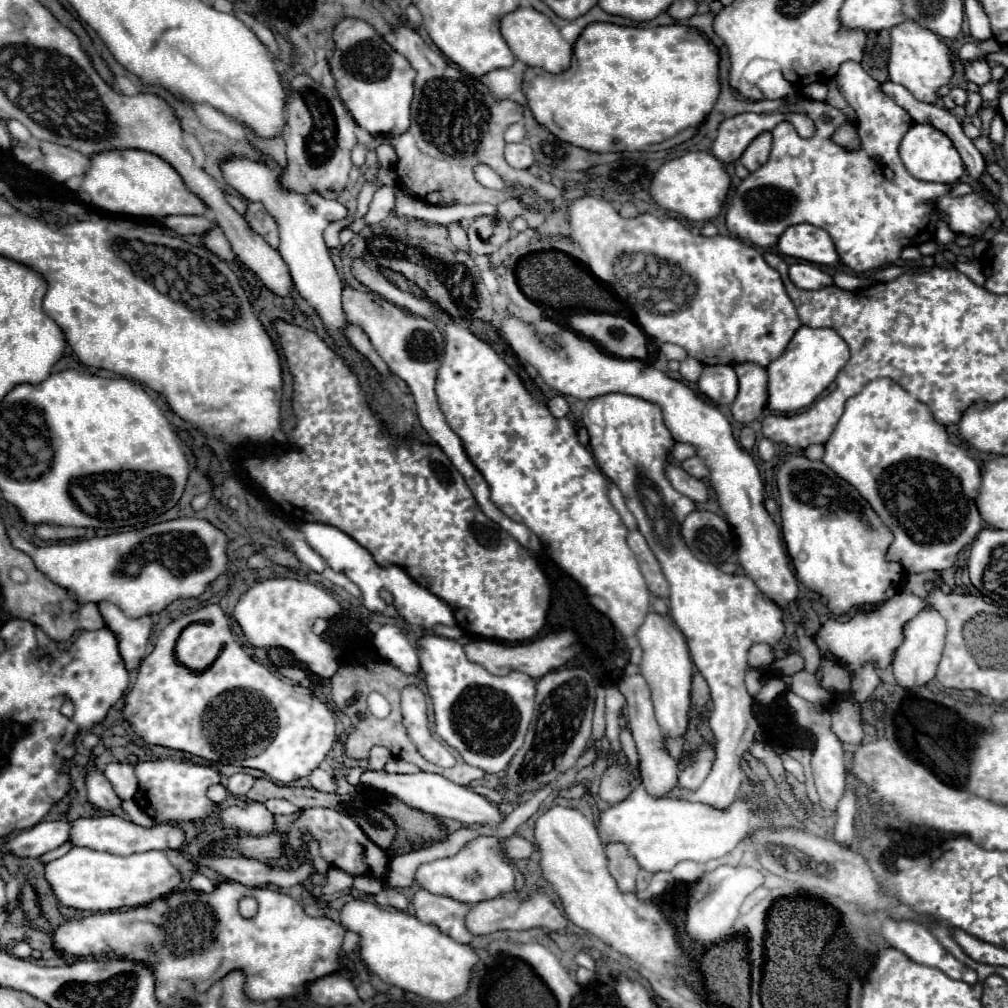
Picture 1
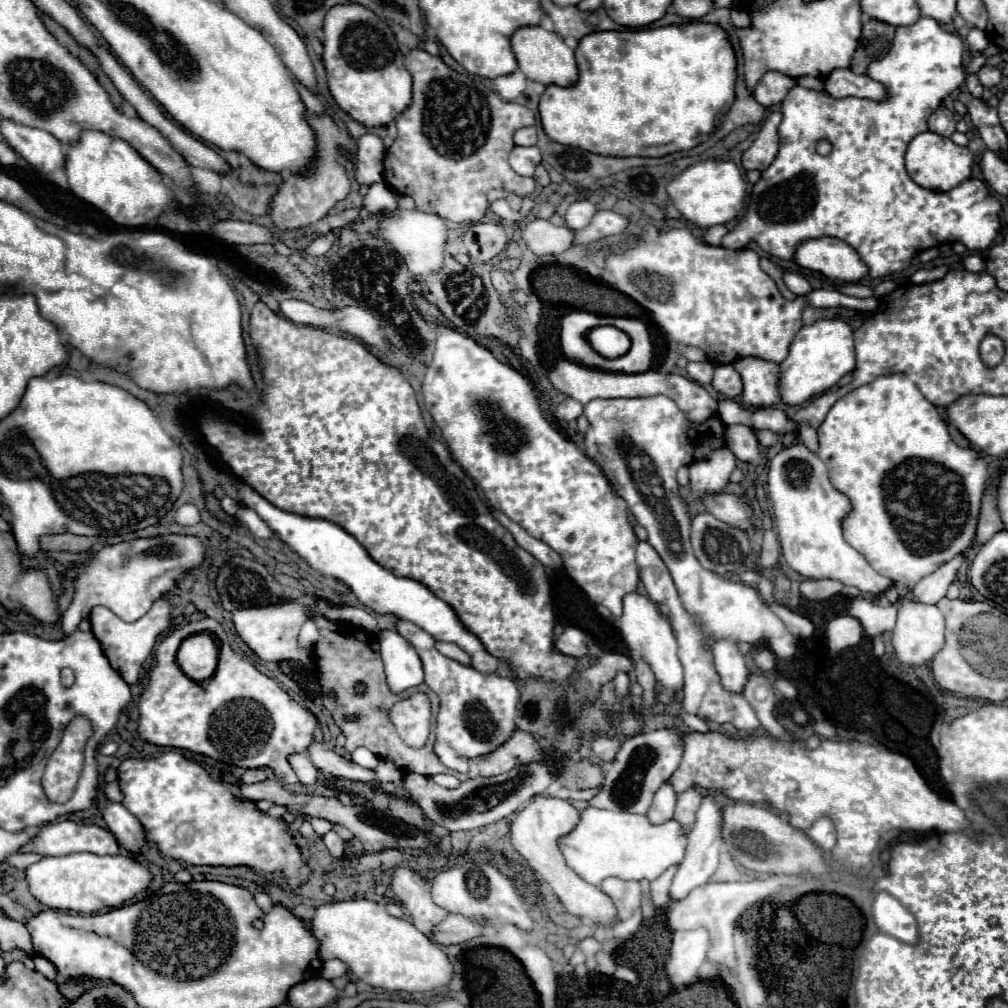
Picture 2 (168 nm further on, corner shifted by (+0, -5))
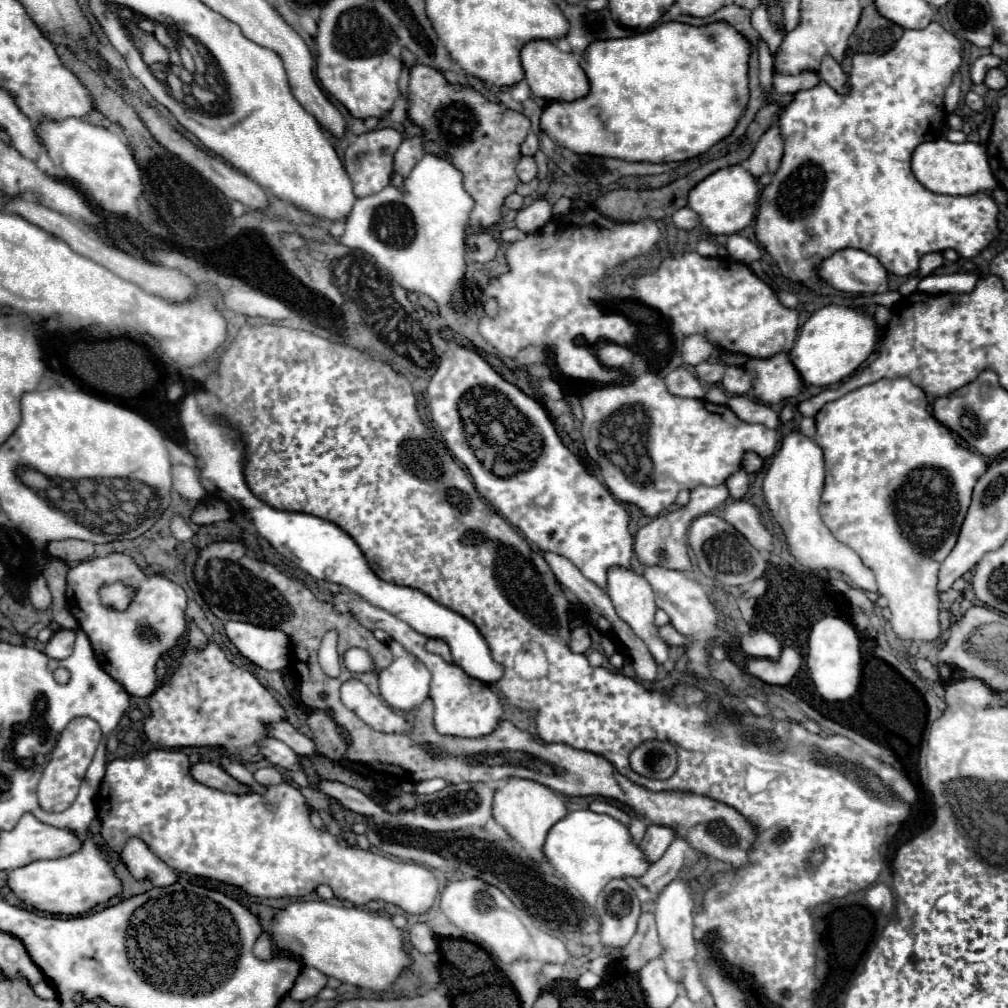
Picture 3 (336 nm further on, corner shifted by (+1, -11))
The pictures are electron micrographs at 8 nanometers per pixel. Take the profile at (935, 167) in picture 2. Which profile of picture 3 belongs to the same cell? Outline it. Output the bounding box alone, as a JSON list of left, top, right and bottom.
[913,138,997,196]

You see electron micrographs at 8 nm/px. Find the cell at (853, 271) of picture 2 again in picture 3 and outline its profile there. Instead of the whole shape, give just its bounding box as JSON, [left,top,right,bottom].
[819,248,889,292]

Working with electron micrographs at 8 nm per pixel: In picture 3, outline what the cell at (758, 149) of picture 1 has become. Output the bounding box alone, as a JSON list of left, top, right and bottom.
[745,126,783,178]

